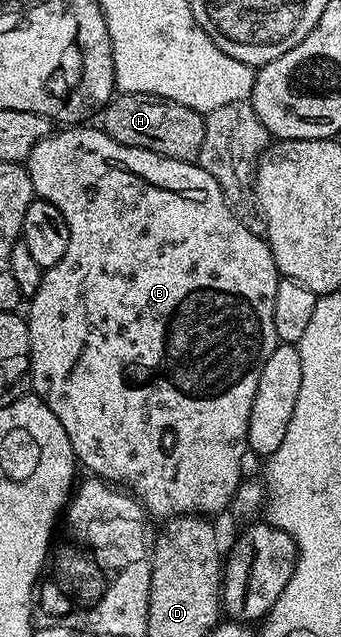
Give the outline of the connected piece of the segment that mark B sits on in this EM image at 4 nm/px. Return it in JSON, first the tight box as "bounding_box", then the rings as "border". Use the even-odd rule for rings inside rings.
{"bounding_box":[25,124,281,520],"border":[[[71,124],[66,128],[59,128],[47,134],[33,148],[33,152],[29,152],[25,163],[27,174],[31,177],[31,183],[36,195],[44,202],[52,202],[61,212],[61,216],[65,216],[65,224],[69,228],[69,244],[65,248],[65,256],[61,256],[61,260],[57,264],[44,269],[41,284],[34,296],[29,299],[31,311],[26,311],[25,314],[27,327],[29,328],[29,340],[31,341],[29,386],[30,389],[31,386],[35,389],[32,390],[34,397],[43,401],[49,408],[49,412],[53,412],[53,416],[57,416],[57,420],[61,420],[61,428],[65,428],[65,436],[69,436],[69,444],[73,444],[73,452],[75,453],[78,465],[80,467],[88,466],[91,469],[90,473],[94,477],[102,478],[108,484],[114,484],[119,488],[126,488],[134,497],[139,499],[139,503],[143,505],[144,511],[152,519],[163,518],[162,520],[170,520],[172,518],[179,518],[183,514],[215,516],[211,514],[219,514],[226,506],[228,509],[234,503],[235,494],[245,478],[245,475],[243,475],[243,457],[248,457],[249,454],[247,449],[249,412],[253,408],[253,396],[257,396],[257,380],[261,380],[261,368],[265,368],[265,360],[269,360],[269,356],[273,356],[275,347],[280,345],[277,328],[273,328],[273,299],[277,297],[277,284],[281,275],[271,255],[270,246],[267,245],[260,235],[249,232],[249,228],[245,228],[245,224],[241,224],[237,220],[237,216],[229,208],[229,204],[225,200],[223,189],[217,184],[217,180],[213,180],[213,176],[209,176],[209,172],[202,170],[195,162],[173,160],[172,158],[161,156],[157,152],[149,152],[141,148],[126,146],[110,138],[102,128],[95,127],[94,130],[93,127],[87,125],[91,124]],[[166,430],[175,437],[171,442],[171,447],[163,446],[163,433]]]}

